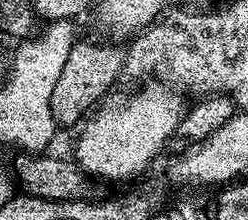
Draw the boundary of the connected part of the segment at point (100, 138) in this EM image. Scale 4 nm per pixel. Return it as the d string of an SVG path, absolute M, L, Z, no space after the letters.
M160 82L147 84L150 85L142 92L128 97L124 102L108 104L105 108L97 107L79 125L75 159L85 173L93 172L108 180L128 180L138 175L163 150L164 143L172 135L177 135L182 115L180 100L175 96L177 93Z

